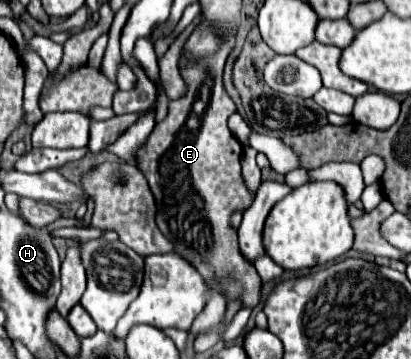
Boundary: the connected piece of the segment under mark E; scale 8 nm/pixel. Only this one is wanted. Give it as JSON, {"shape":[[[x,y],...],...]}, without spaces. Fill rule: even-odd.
{"shape":[[[220,53],[220,57],[212,57],[212,61],[204,61],[204,65],[188,65],[188,57],[182,55],[180,71],[188,83],[188,93],[178,101],[170,101],[168,117],[154,127],[144,149],[138,153],[138,167],[148,179],[156,199],[156,225],[162,235],[174,243],[174,251],[184,257],[208,285],[212,285],[214,279],[220,279],[226,301],[240,301],[242,307],[252,309],[260,301],[262,281],[254,265],[242,255],[238,247],[238,233],[232,229],[232,215],[236,211],[248,209],[254,201],[254,193],[246,187],[240,169],[242,143],[228,129],[228,117],[236,113],[236,105],[222,87],[220,67],[224,67],[226,57],[228,53]]]}

